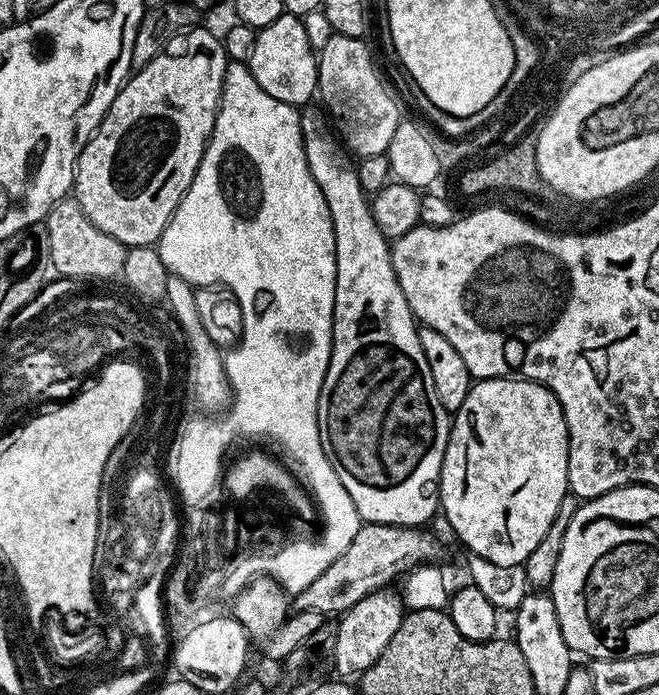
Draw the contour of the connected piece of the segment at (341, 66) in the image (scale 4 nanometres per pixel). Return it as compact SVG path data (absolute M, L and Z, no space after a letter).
M331 33L317 57L317 93L331 119L339 122L345 149L358 158L387 153L391 138L400 125L402 113L384 86L361 37Z

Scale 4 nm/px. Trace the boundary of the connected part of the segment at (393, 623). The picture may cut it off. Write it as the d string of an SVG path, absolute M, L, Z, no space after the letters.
M392 591L372 592L366 598L362 598L362 602L350 606L350 610L339 617L337 641L334 654L330 659L331 666L336 667L336 672L340 675L337 677L359 677L361 672L374 666L374 662L378 662L378 654L382 654L382 650L386 650L390 638L394 638L394 633L406 615L406 605L401 593Z

